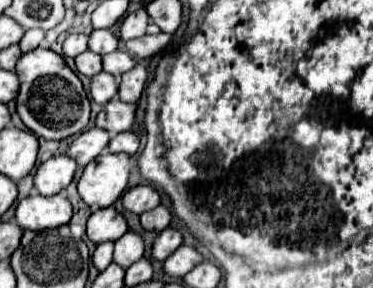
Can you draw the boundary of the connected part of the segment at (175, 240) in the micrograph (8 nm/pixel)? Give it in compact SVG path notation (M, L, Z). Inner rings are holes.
M164 229L158 233L154 245L152 245L152 257L156 261L164 261L170 253L174 253L182 243L182 235L176 229Z

